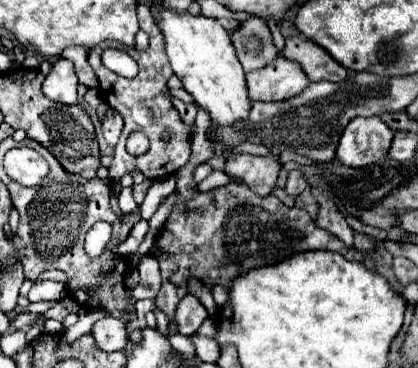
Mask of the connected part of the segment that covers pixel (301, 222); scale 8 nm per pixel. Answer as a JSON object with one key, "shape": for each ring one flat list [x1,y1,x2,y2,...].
{"shape":[[195,127,191,149,191,159,185,167,179,169,177,175,177,201,163,225,163,231,155,237,155,243,149,249,149,255,159,261,163,277,163,285,159,295,155,297,155,305,167,317,171,317,177,303,185,295,189,295,189,279,199,279,207,287,229,287,229,283,237,279,237,275,245,275,255,267,273,265,291,255,317,249,343,253,343,257,349,261,365,259,363,253,355,247,345,247,341,239,319,229,307,211,299,207,287,209,273,195,259,197,245,183,239,183,239,187,235,189,211,189,207,193,197,191,193,173,200,164,214,157,211,141,207,141,205,131,199,131,199,127]]}

